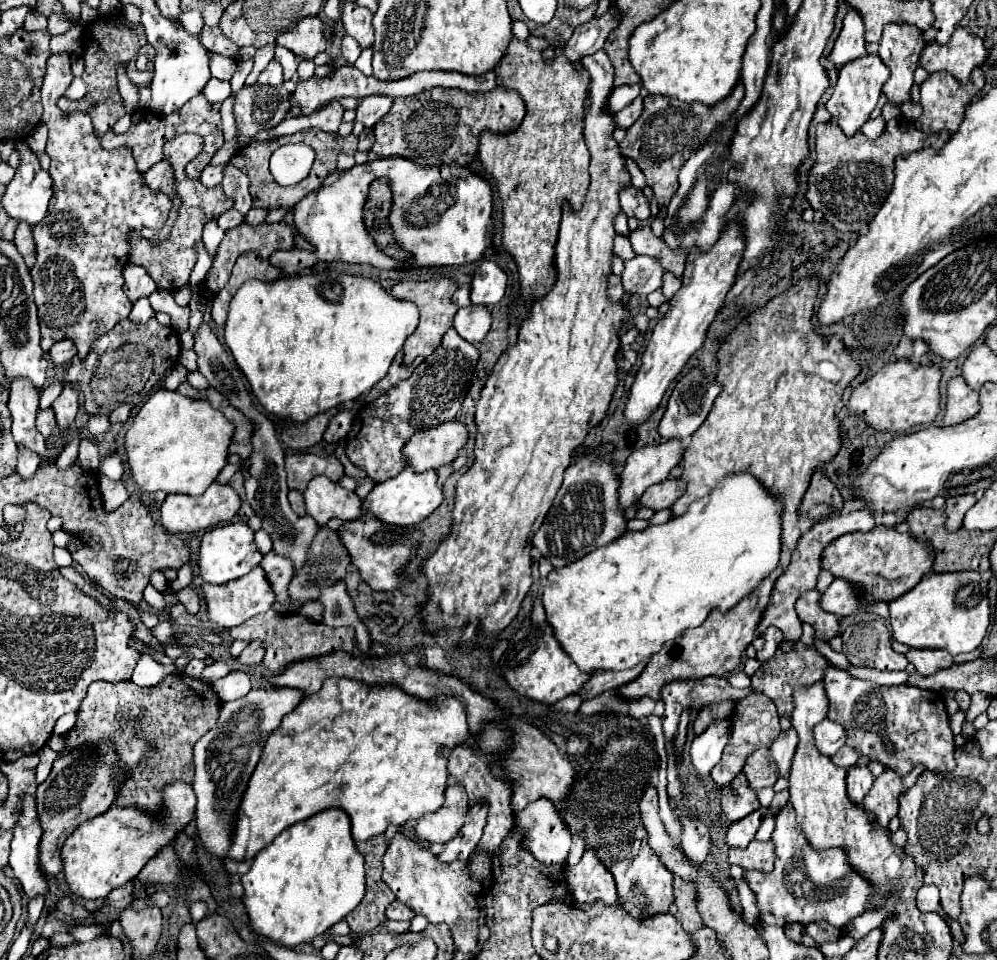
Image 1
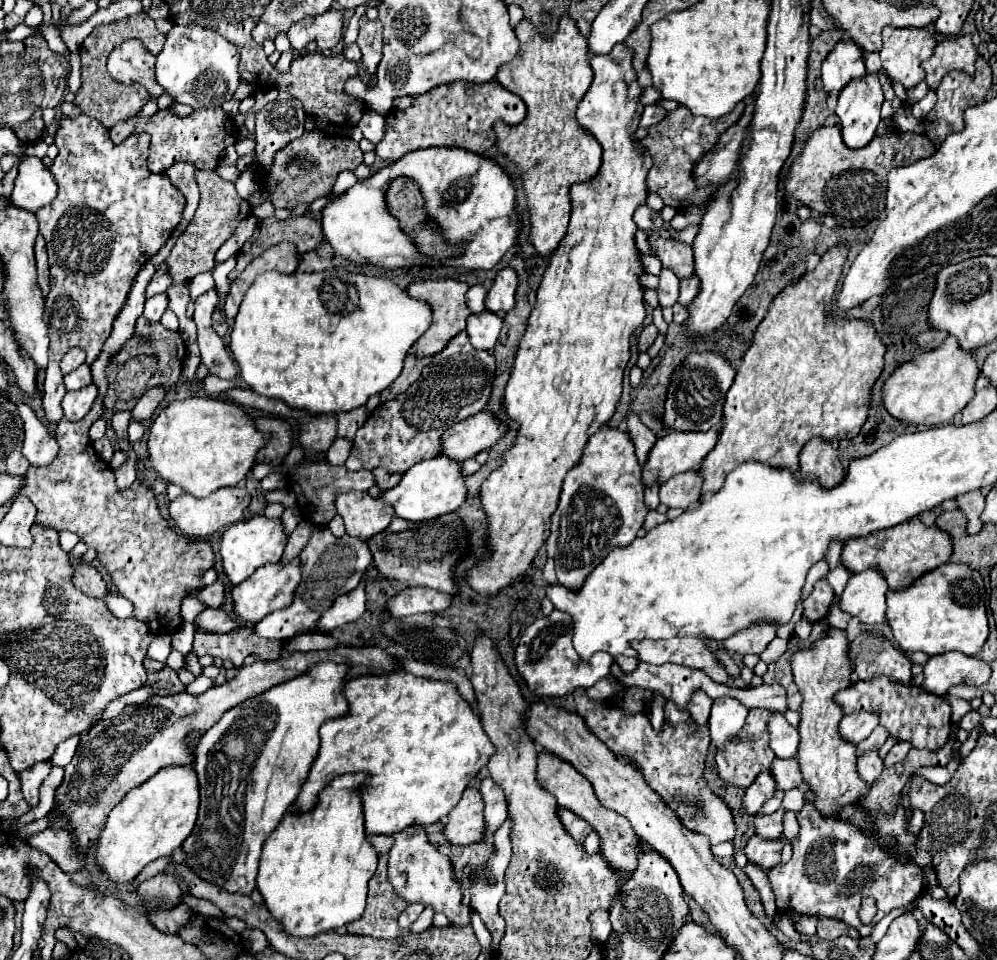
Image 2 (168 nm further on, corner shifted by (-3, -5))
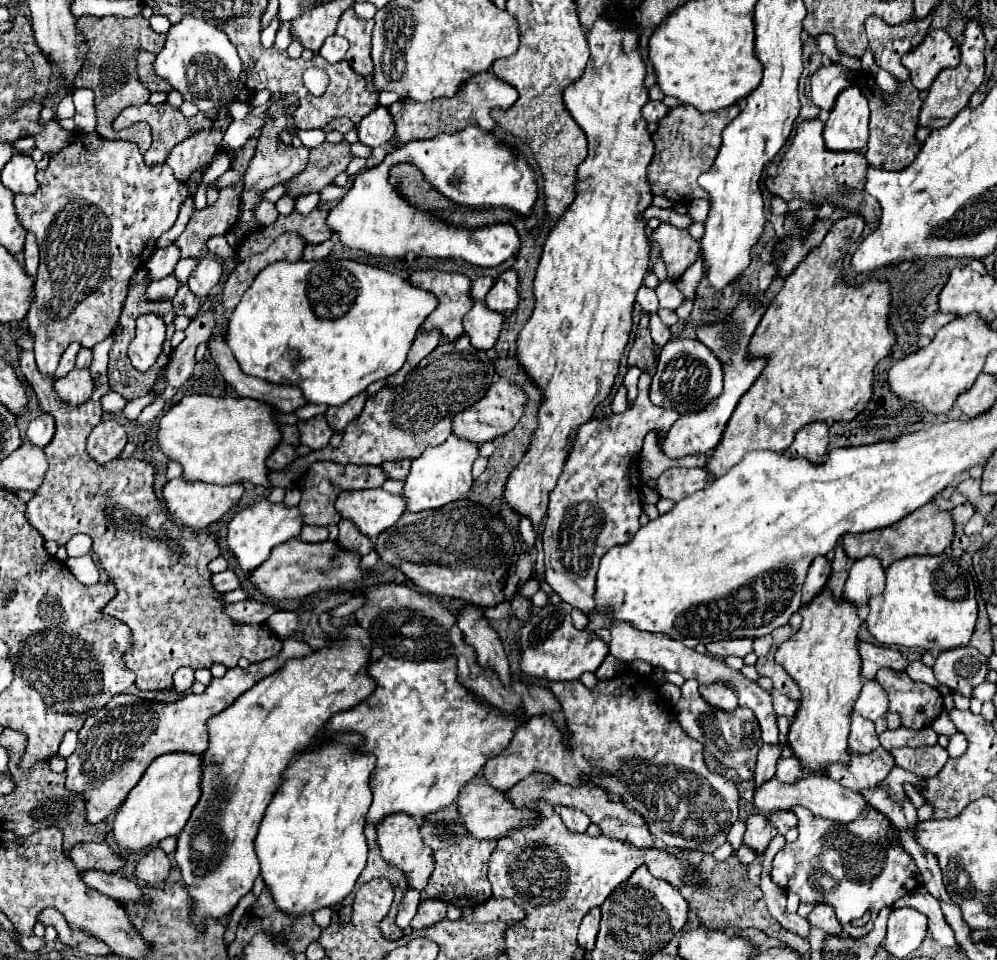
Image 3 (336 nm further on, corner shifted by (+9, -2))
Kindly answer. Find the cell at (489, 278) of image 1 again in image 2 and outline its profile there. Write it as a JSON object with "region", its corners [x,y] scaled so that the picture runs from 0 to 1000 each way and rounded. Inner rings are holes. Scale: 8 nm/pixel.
{"region":[[[514,279],[502,281],[495,292],[495,298],[487,308],[487,321],[506,331],[518,317],[516,313],[518,300],[520,300],[520,285]]]}

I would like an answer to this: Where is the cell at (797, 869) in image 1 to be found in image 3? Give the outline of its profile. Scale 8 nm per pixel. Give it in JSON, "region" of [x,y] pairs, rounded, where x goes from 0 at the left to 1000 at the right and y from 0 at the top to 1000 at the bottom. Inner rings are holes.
{"region":[[[796,841],[796,849],[800,851],[800,874],[796,878],[788,878],[784,886],[778,889],[774,897],[774,918],[784,924],[790,930],[798,930],[804,941],[828,941],[837,945],[839,955],[847,968],[849,974],[853,976],[865,976],[875,968],[875,959],[869,961],[867,966],[857,968],[853,964],[855,957],[865,955],[869,947],[875,949],[875,957],[879,957],[881,949],[885,945],[895,943],[899,936],[915,930],[923,922],[923,909],[919,901],[915,899],[915,893],[905,884],[903,876],[897,874],[897,864],[893,855],[873,841],[867,845],[867,849],[855,857],[832,857],[830,853],[818,853],[808,841]]]}

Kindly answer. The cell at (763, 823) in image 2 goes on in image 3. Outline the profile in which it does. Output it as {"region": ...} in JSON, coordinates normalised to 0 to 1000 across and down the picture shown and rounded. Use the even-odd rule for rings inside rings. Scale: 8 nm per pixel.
{"region":[[[776,845],[770,849],[770,855],[780,864],[782,870],[788,870],[790,864],[798,859],[798,849],[794,845]]]}

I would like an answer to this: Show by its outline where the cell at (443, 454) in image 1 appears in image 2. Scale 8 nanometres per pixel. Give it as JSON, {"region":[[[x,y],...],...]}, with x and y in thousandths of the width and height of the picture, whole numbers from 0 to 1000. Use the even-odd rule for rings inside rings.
{"region":[[[489,427],[477,429],[475,433],[459,440],[443,454],[443,473],[463,481],[477,475],[483,469],[493,467],[502,456],[506,456],[510,446]]]}

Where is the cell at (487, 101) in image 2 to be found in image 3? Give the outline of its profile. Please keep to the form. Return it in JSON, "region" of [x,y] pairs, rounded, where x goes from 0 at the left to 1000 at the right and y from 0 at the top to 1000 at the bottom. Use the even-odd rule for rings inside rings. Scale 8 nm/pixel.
{"region":[[[491,74],[489,76],[479,76],[465,86],[455,101],[445,101],[445,103],[433,103],[429,107],[421,107],[417,103],[403,103],[391,111],[391,120],[395,126],[395,145],[391,151],[403,151],[409,147],[417,145],[435,145],[443,139],[459,139],[465,136],[471,130],[479,130],[485,136],[493,136],[497,132],[495,124],[491,122],[491,116],[495,111],[502,114],[512,114],[518,107],[520,99],[518,93],[512,91],[506,84],[499,84]]]}

